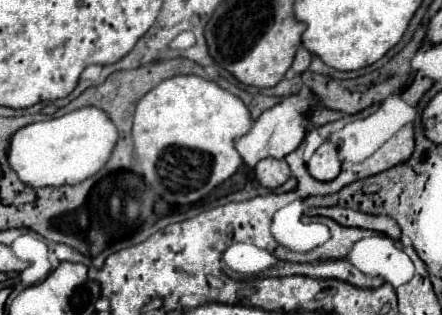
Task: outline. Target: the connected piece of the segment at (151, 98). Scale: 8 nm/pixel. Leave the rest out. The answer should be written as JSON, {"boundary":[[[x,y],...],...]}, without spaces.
{"boundary":[[[176,75],[162,81],[138,101],[132,127],[132,141],[146,185],[168,203],[200,201],[240,167],[242,159],[234,149],[234,139],[244,135],[250,125],[246,105],[214,81],[196,75]]]}

